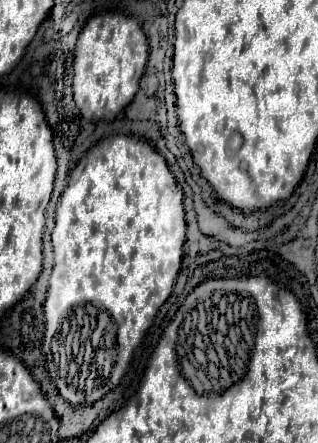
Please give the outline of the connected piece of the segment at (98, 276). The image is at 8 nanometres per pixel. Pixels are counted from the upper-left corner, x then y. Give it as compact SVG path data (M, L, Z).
M112 135L100 139L94 147L86 151L86 155L76 163L76 167L70 171L68 185L60 197L60 205L56 207L56 227L52 233L54 243L54 269L50 275L50 287L48 287L48 299L46 299L46 335L42 341L42 351L46 355L48 373L54 385L58 387L60 395L72 403L72 405L90 405L98 399L102 399L110 389L114 389L122 375L128 369L128 363L132 359L134 349L140 345L142 335L152 325L158 309L168 299L172 285L178 277L180 263L182 263L182 247L186 241L186 219L184 219L184 191L170 173L164 157L150 145L146 139L136 139L134 135Z

